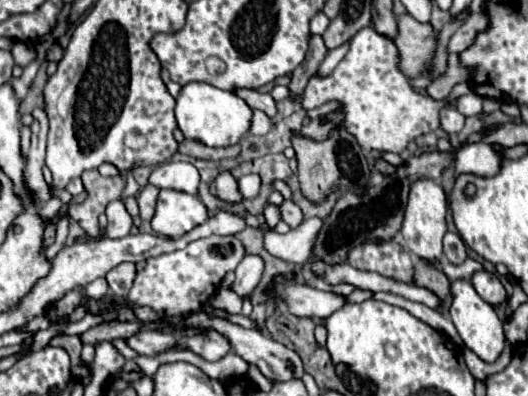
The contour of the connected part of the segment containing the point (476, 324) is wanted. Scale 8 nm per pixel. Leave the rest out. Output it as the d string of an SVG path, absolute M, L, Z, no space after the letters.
M455 280L451 282L451 296L453 296L453 302L451 302L451 308L449 308L449 314L451 314L451 320L463 340L463 344L467 348L471 348L483 362L495 362L499 358L499 354L503 352L505 348L505 332L503 332L503 322L499 320L499 316L495 314L493 306L487 304L473 288L473 284L469 280Z

